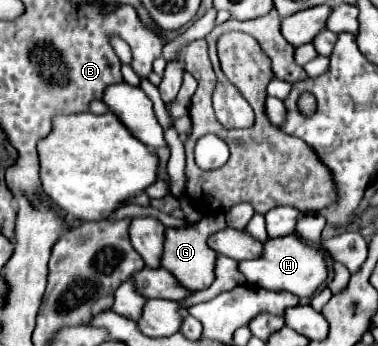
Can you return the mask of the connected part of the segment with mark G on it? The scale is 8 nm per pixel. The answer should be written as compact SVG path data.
M216 211L210 213L206 217L202 217L198 221L196 227L190 229L166 229L164 231L164 253L160 257L160 265L170 271L172 275L176 275L176 279L180 279L180 283L184 283L184 287L192 287L192 291L202 291L208 289L210 283L214 281L214 261L216 261L216 253L206 245L206 239L224 229L226 221L224 221L224 213Z

